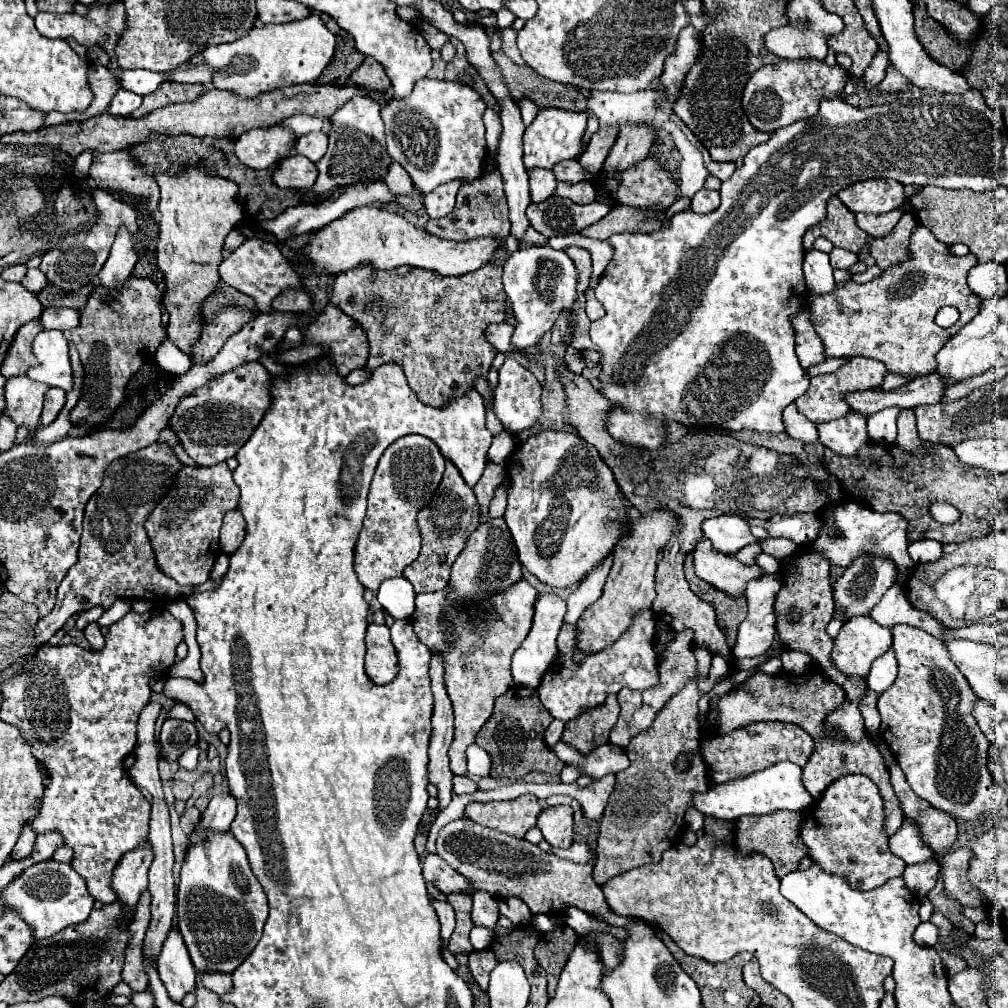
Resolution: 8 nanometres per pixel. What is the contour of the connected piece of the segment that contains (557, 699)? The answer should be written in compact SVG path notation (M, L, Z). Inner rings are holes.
M644 610L634 618L634 624L624 636L612 644L608 650L602 650L598 654L586 656L584 662L576 664L574 658L574 646L576 646L576 626L564 624L558 634L558 650L562 666L556 662L548 668L548 672L542 678L542 684L538 688L540 702L550 712L552 718L562 720L564 724L572 718L578 718L586 710L604 704L608 694L618 694L622 688L630 690L646 690L658 684L658 664L656 654L652 650L652 634L654 634L654 612Z

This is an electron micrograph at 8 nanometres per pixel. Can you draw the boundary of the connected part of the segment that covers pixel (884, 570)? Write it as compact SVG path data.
M858 558L834 584L834 618L838 614L844 616L844 622L854 616L868 616L870 610L880 602L884 592L894 584L896 568L892 562L884 562L882 558Z

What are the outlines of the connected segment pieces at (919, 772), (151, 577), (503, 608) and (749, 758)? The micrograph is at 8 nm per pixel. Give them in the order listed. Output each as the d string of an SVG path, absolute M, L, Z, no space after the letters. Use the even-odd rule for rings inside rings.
M908 624L894 626L892 634L894 634L892 648L898 660L898 676L894 684L878 698L878 712L882 718L880 736L896 756L896 762L906 774L910 788L920 798L928 800L934 808L966 824L974 822L982 814L998 814L1004 792L996 788L992 782L992 776L988 772L990 746L972 716L976 694L972 694L972 688L956 670L954 662L948 658L948 652L944 650L944 644L938 638Z
M152 444L128 454L128 458L112 462L102 488L86 506L78 562L64 576L52 612L36 624L38 646L46 644L72 614L94 606L108 610L116 598L144 598L156 602L176 600L190 592L190 588L178 586L172 578L156 570L156 560L152 558L152 548L144 530L144 518L154 510L156 502L164 498L180 466L168 444Z
M518 580L488 600L448 606L448 590L450 588L446 586L440 592L416 594L412 624L420 642L424 642L432 654L440 654L444 658L444 686L454 710L454 740L448 748L450 770L454 774L466 774L466 748L474 744L478 730L490 718L494 700L506 694L506 690L514 684L510 660L530 632L538 592L526 580ZM440 620L452 630L450 644L446 640L444 626L440 626Z
M756 722L752 726L734 730L732 734L726 734L726 736L700 740L700 754L708 764L708 772L716 784L750 776L782 760L794 762L804 768L812 752L814 752L812 736L800 726L784 724L784 722Z

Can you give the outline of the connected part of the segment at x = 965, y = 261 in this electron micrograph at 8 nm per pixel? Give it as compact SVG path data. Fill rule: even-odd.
M918 226L914 230L910 246L910 262L904 262L904 266L892 266L884 270L876 280L868 284L856 284L852 280L836 282L836 288L830 294L810 294L810 320L824 344L826 358L866 356L884 362L886 368L892 372L924 376L932 372L932 366L936 366L934 356L940 350L940 346L944 346L948 338L952 338L964 324L968 324L978 314L982 300L966 284L966 274L972 266L978 264L978 260L972 254L952 256L948 252L948 246L936 240L936 236L924 226ZM944 306L954 306L960 312L960 320L950 328L940 328L938 324L934 324L936 312Z

